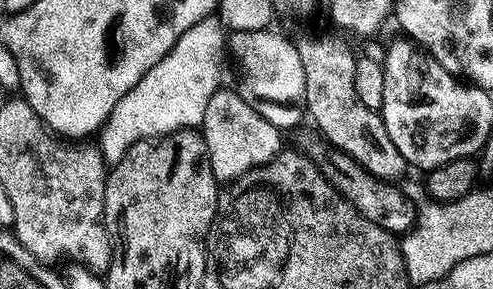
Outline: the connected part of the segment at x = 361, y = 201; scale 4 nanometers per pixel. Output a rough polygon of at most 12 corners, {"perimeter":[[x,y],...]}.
{"perimeter":[[319,132],[297,146],[370,223],[393,235],[416,224],[417,202],[376,180]]}

